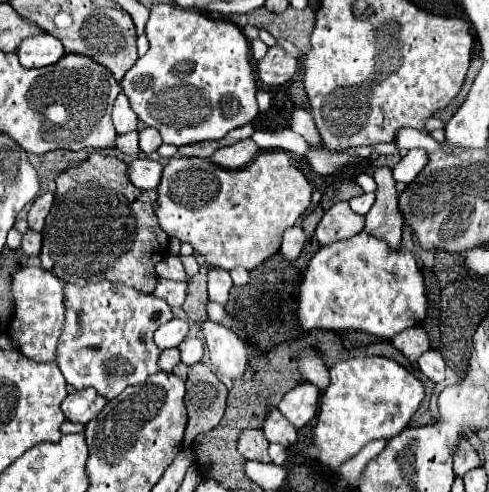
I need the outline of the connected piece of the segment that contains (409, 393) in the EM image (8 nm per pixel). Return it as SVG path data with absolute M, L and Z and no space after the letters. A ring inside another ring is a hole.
M358 356L340 360L330 368L330 386L322 392L320 398L320 412L318 422L314 426L312 446L316 448L314 460L328 470L338 470L346 460L350 460L362 446L366 446L372 440L388 440L402 430L408 428L410 418L416 414L420 402L424 398L424 386L422 382L412 376L406 368L402 368L398 362L384 358L384 356Z

